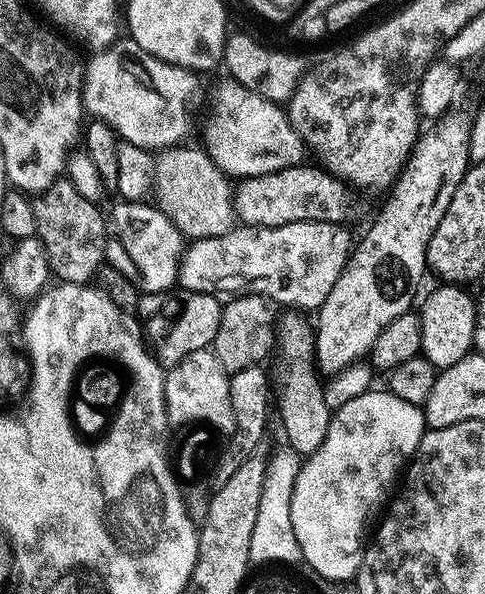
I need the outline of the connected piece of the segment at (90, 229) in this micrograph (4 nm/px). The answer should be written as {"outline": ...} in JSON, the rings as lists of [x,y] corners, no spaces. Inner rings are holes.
{"outline":[[[66,179],[55,181],[34,198],[33,204],[37,215],[37,236],[47,252],[52,274],[69,285],[94,282],[99,266],[106,258],[103,256],[107,253],[107,237],[109,241],[109,225],[104,210],[102,213],[94,202],[85,199],[85,195],[78,193],[77,187]]]}

